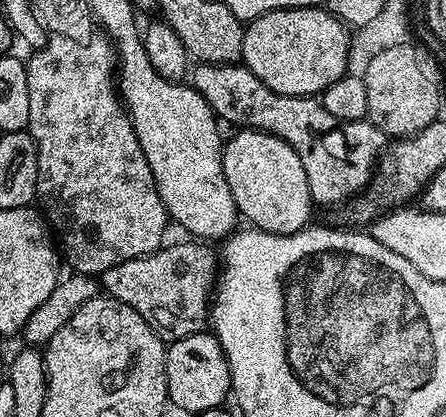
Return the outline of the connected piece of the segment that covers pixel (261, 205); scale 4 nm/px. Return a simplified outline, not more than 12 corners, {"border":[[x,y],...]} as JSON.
{"border":[[240,129],[222,149],[236,212],[264,233],[308,221],[302,159]]}

